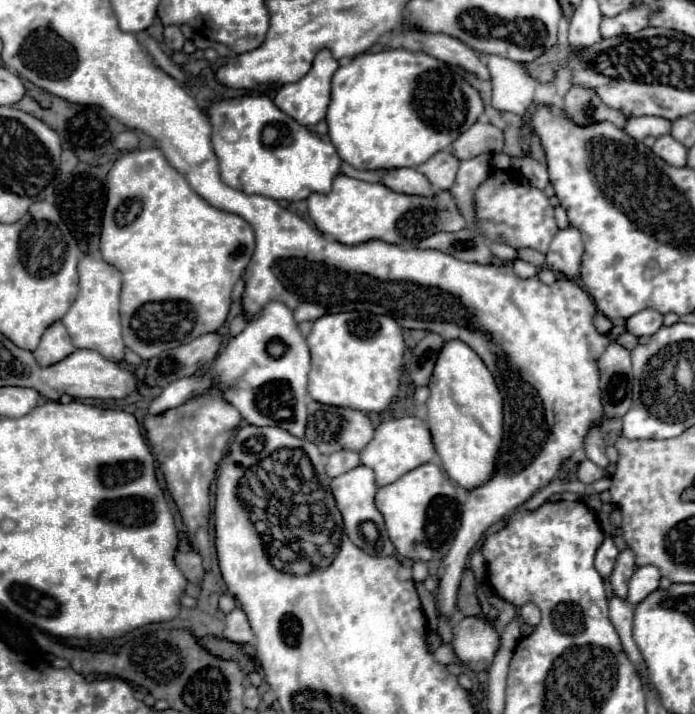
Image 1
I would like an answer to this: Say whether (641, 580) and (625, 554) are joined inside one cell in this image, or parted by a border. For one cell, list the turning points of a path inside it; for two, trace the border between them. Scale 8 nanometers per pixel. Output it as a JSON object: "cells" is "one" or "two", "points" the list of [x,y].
{"cells":"two","points":[[626,598],[628,592],[628,581],[630,580],[630,577],[634,574],[634,571],[637,569],[637,566]]}

